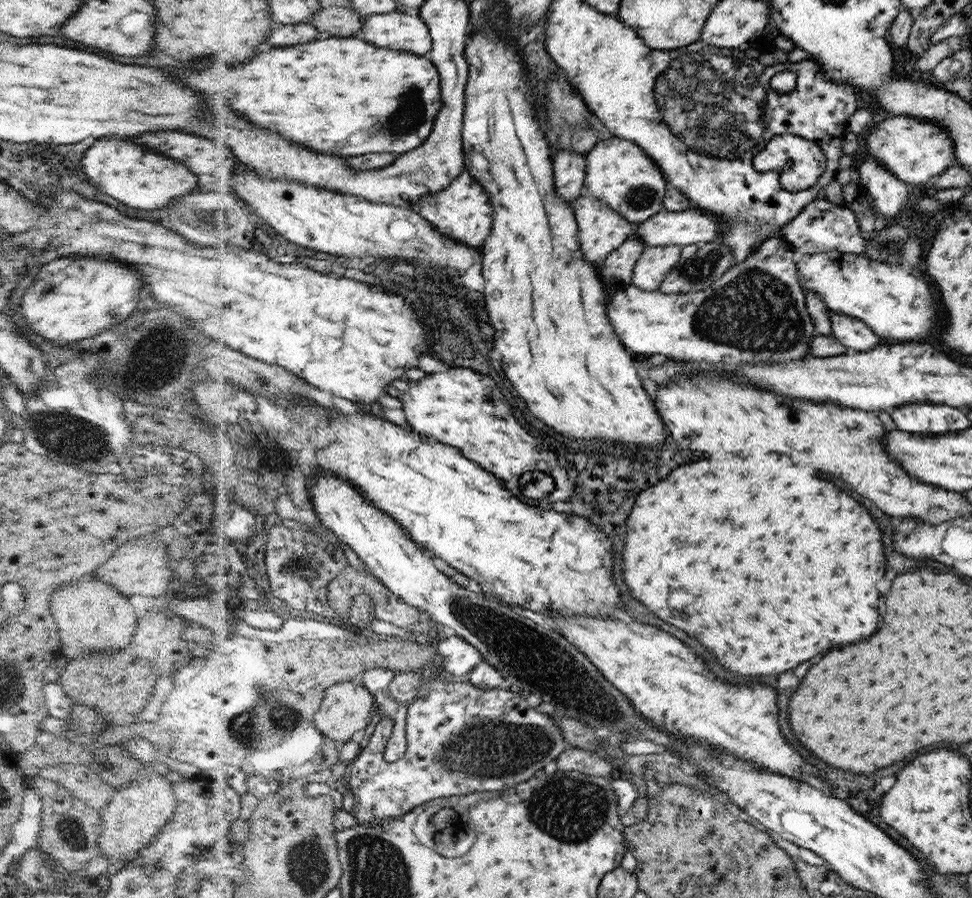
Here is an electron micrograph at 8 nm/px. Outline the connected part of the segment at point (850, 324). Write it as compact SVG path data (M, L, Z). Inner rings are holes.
M829 312L833 335L850 352L870 351L880 347L880 337L858 318Z

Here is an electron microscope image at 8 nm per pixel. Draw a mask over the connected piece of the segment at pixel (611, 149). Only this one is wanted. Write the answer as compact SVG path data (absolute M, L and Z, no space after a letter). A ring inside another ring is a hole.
M614 135L612 138L598 141L591 152L587 153L585 159L587 160L587 178L584 181L583 193L592 194L602 204L608 204L614 212L624 216L628 222L637 225L664 209L663 200L666 198L669 187L667 178L659 165L648 157L638 144Z

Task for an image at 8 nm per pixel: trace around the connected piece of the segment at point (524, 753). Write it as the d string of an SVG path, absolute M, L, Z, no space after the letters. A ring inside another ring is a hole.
M470 681L449 683L446 689L432 691L430 695L418 698L418 700L410 702L410 712L408 712L408 740L409 748L407 755L396 762L372 762L372 742L368 748L364 747L364 752L356 756L352 762L352 778L350 778L350 784L352 784L352 790L356 796L358 796L358 805L352 812L359 820L359 824L370 824L370 826L376 826L376 824L382 824L384 820L388 818L402 818L409 812L412 812L414 808L430 802L430 800L436 800L440 798L457 797L467 795L476 791L488 791L490 793L494 791L504 791L506 788L515 786L518 783L524 783L526 780L531 779L535 774L542 772L544 766L551 760L555 760L558 755L562 754L564 750L568 748L568 742L564 738L564 734L560 732L558 724L553 720L552 713L546 708L533 708L526 702L526 697L518 692L510 690L507 686L503 686L498 689L482 690L476 688L476 685L470 684Z

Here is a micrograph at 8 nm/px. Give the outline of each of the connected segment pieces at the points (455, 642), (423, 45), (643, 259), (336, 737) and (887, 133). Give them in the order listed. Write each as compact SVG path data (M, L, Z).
M458 634L440 638L438 652L443 657L444 668L454 676L464 676L483 660L482 654Z
M399 11L366 18L361 38L366 38L380 48L406 50L420 56L430 54L435 43L426 20L420 15Z
M682 247L644 248L634 265L631 284L645 291L657 290L668 272L681 259Z
M353 680L336 682L328 688L322 708L316 715L318 728L336 744L350 742L358 732L366 730L372 724L377 709L376 702L375 694L366 685L356 686Z
M884 116L883 121L870 129L866 140L867 156L910 186L928 185L942 175L955 164L954 152L952 136L948 136L944 128L912 116Z

